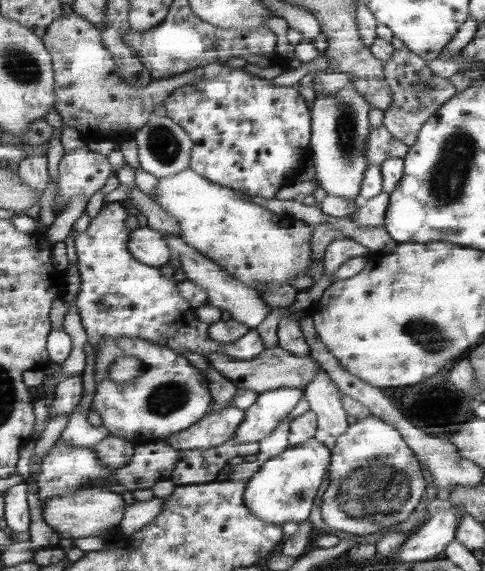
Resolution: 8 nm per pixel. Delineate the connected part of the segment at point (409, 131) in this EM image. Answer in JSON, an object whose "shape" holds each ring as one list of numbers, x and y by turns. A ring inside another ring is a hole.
{"shape":[[405,47,392,51,389,59,383,63,382,72,392,93,391,103,383,112,382,123,395,139,401,140,410,148,415,143,423,122,454,95,455,87,447,78,434,75,425,65,425,60]]}

